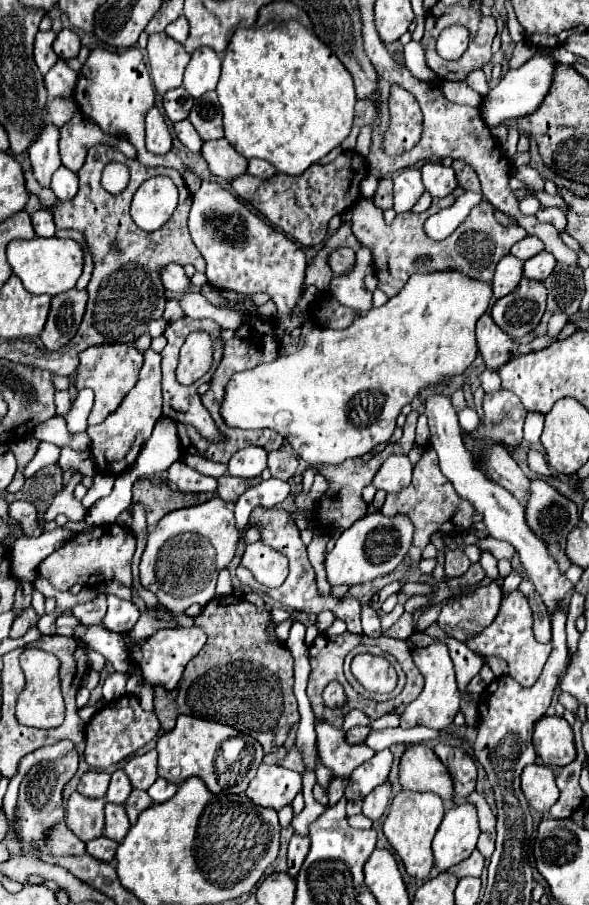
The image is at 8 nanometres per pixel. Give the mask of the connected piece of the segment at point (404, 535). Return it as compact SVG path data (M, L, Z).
M380 511L364 515L336 539L334 549L326 555L324 567L326 567L328 583L358 585L388 575L404 561L412 541L412 533L414 527L406 517L384 517Z

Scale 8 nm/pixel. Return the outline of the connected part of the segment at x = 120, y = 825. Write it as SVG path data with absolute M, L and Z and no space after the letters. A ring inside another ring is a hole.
M106 803L104 835L120 843L124 839L124 835L128 833L128 829L130 829L130 823L128 823L124 807L122 805L114 805L114 803Z

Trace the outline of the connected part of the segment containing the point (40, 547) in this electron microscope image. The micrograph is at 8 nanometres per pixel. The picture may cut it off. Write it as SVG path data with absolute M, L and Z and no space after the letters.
M60 527L50 531L50 533L42 533L40 537L20 537L16 539L14 547L12 547L12 575L26 579L26 581L34 581L34 567L44 559L44 555L50 555L50 551L54 547L58 547L58 543L62 543L62 539L70 539L70 535L74 535L72 531L62 531Z

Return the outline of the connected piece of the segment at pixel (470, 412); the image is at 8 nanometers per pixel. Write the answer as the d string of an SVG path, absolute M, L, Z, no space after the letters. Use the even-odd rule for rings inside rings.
M469 407L458 412L458 420L462 430L466 432L473 432L480 427L480 417L478 413Z

